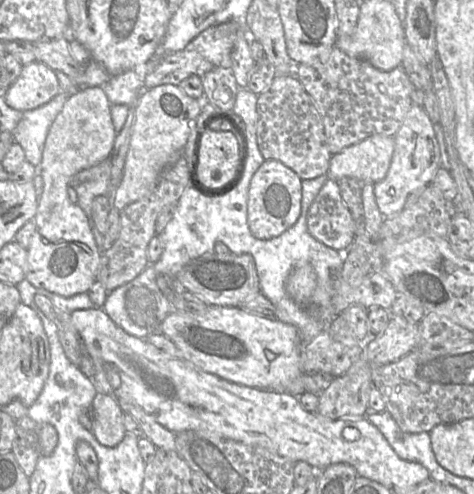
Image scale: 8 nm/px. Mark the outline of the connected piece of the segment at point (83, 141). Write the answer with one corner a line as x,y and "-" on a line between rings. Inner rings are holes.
102,86
78,87
65,102
52,123
46,138
41,164
37,167
44,181
44,190
39,199
34,217
35,231
27,248
25,278
36,288
45,289
62,297
71,297
88,292
96,280
101,250
98,249
88,219
82,208
72,203
67,194
71,179
78,172
110,158
116,131
111,119
111,103

